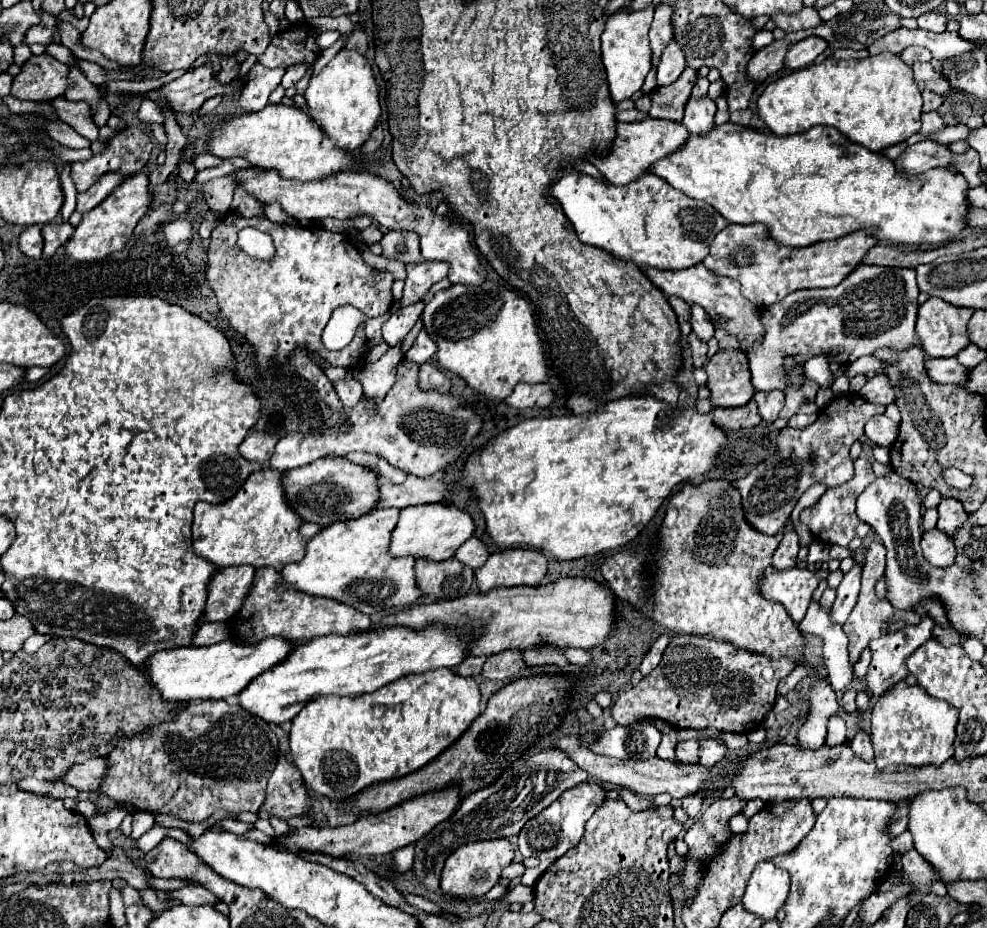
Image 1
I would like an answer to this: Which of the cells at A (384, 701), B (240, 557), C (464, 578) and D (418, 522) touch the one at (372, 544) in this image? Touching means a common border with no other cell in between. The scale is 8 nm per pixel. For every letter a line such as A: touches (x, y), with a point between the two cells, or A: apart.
A: apart
B: touches (298, 559)
C: touches (415, 580)
D: touches (389, 542)

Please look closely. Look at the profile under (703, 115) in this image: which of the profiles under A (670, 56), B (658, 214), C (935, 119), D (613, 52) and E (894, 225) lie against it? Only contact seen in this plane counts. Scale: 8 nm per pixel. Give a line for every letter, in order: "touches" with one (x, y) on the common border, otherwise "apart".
A: apart
B: apart
C: apart
D: apart
E: touches (703, 135)

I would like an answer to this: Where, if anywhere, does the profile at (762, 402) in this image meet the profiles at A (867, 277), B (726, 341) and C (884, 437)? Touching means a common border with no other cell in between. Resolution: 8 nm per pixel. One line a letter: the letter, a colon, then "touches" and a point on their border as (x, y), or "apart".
A: touches (773, 390)
B: apart
C: apart

